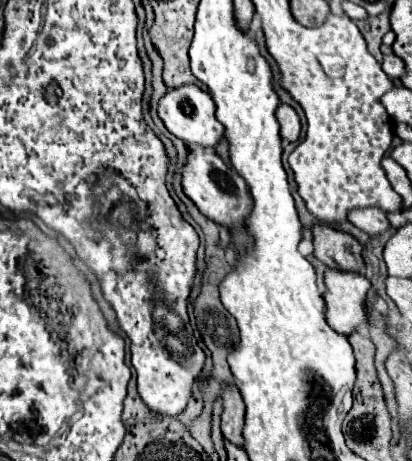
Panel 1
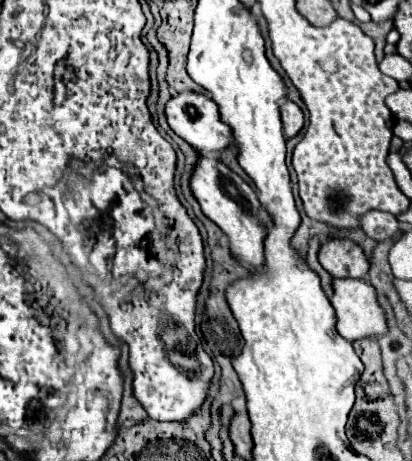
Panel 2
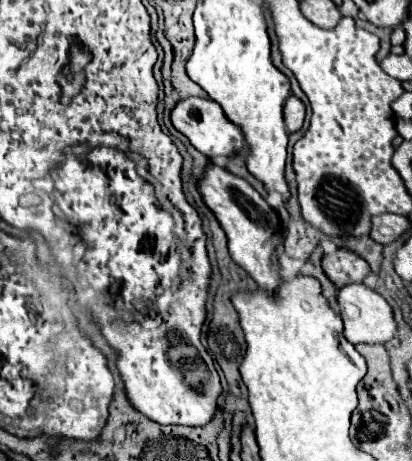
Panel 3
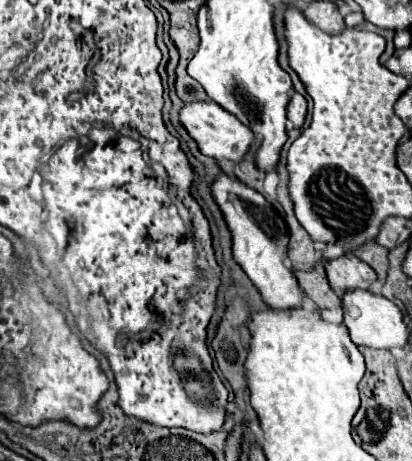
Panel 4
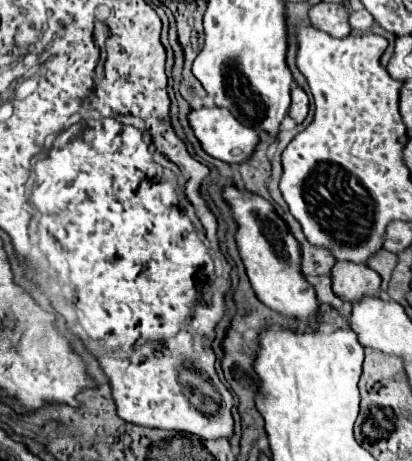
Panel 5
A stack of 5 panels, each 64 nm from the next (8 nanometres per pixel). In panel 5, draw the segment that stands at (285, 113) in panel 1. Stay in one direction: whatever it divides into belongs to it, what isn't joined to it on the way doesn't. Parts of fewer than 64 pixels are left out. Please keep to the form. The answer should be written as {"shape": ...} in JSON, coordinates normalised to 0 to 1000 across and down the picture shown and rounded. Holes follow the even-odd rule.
{"shape":[[[728,187],[709,191],[709,226],[704,226],[699,247],[718,269],[733,269],[748,247],[748,208]]]}

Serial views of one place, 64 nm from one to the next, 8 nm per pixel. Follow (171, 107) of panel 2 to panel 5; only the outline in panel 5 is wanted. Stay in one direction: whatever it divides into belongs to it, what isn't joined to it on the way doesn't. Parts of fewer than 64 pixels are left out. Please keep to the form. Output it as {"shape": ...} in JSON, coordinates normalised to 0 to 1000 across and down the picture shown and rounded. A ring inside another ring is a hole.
{"shape":[[[529,230],[466,239],[456,247],[456,265],[471,282],[471,295],[485,304],[490,325],[539,351],[592,351],[607,343],[607,334],[617,330],[617,321],[626,312],[626,291],[612,278],[583,269],[553,239],[529,234]]]}

